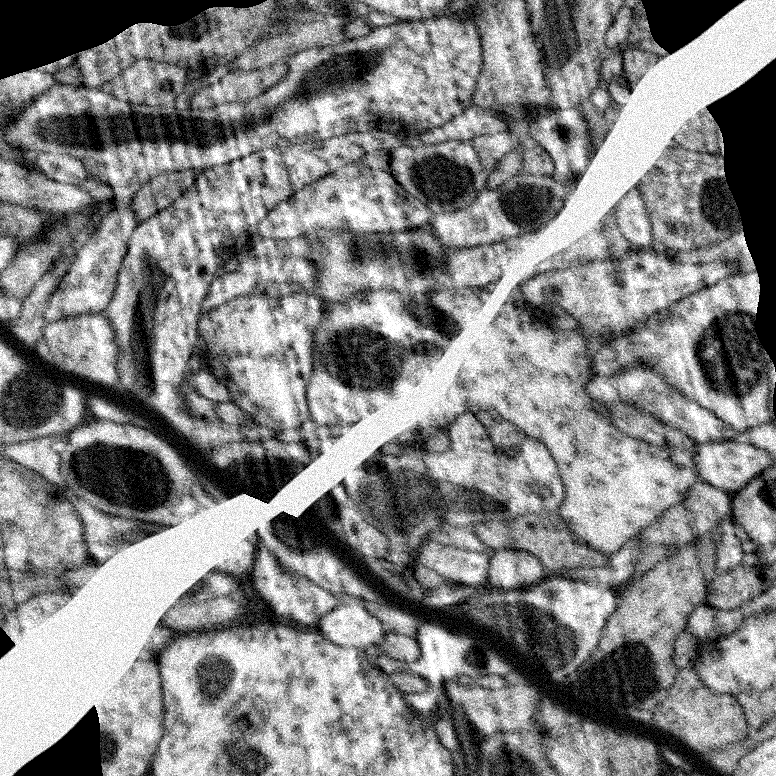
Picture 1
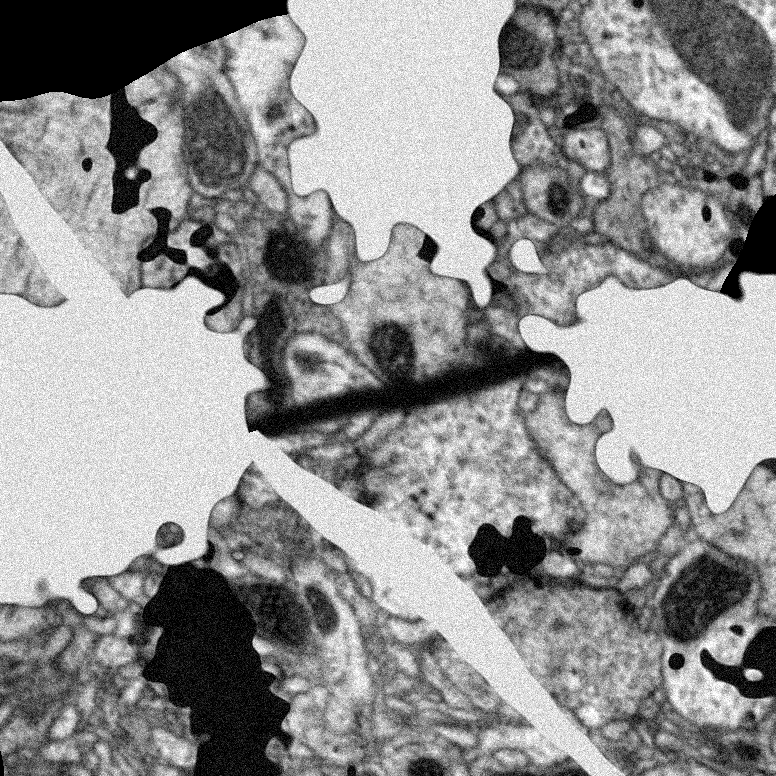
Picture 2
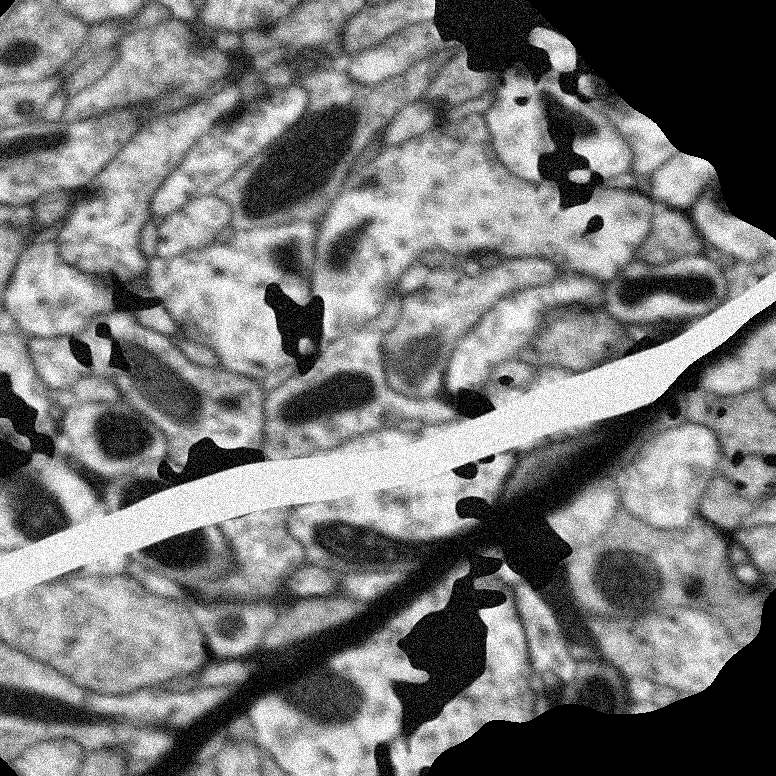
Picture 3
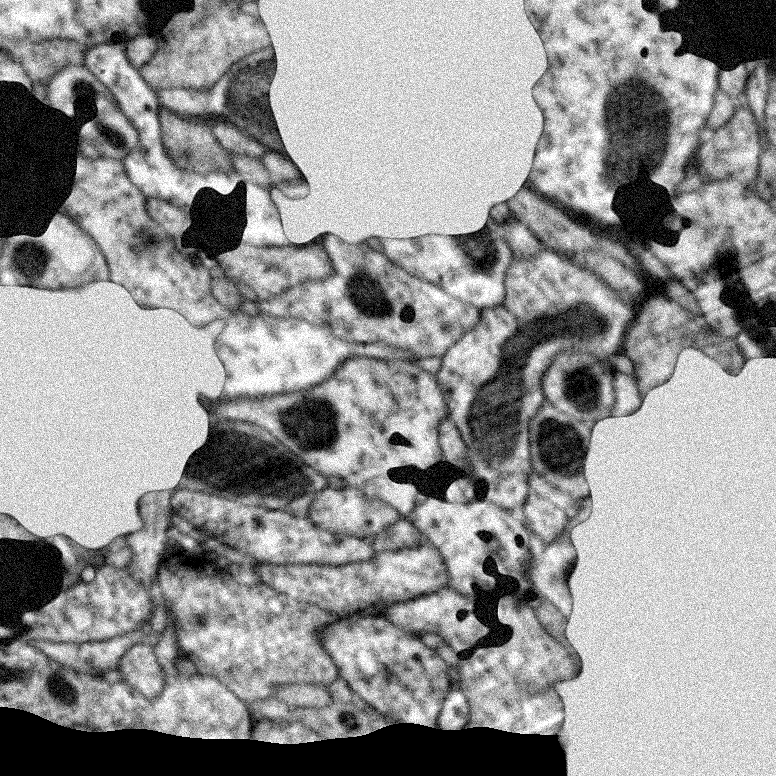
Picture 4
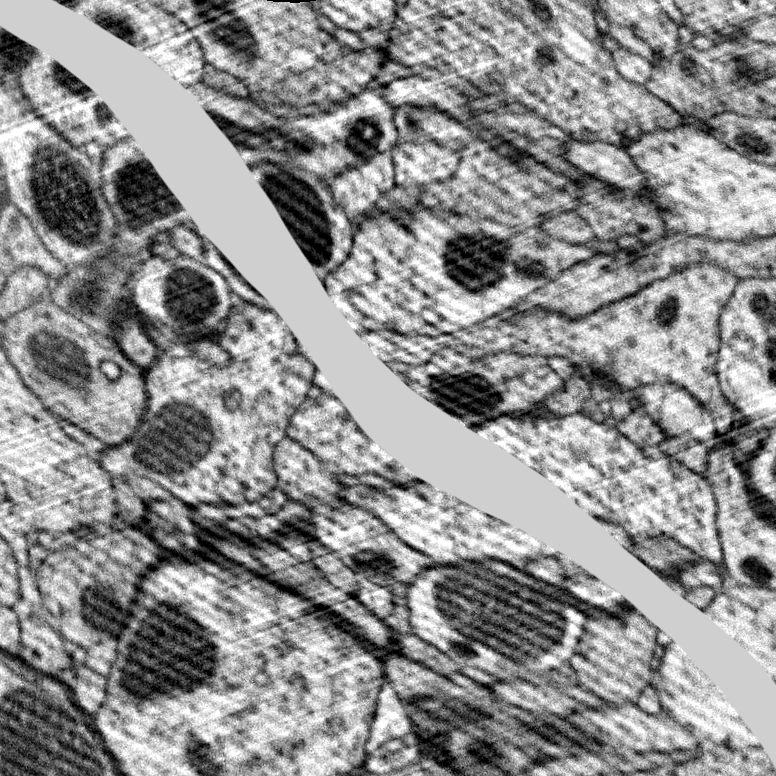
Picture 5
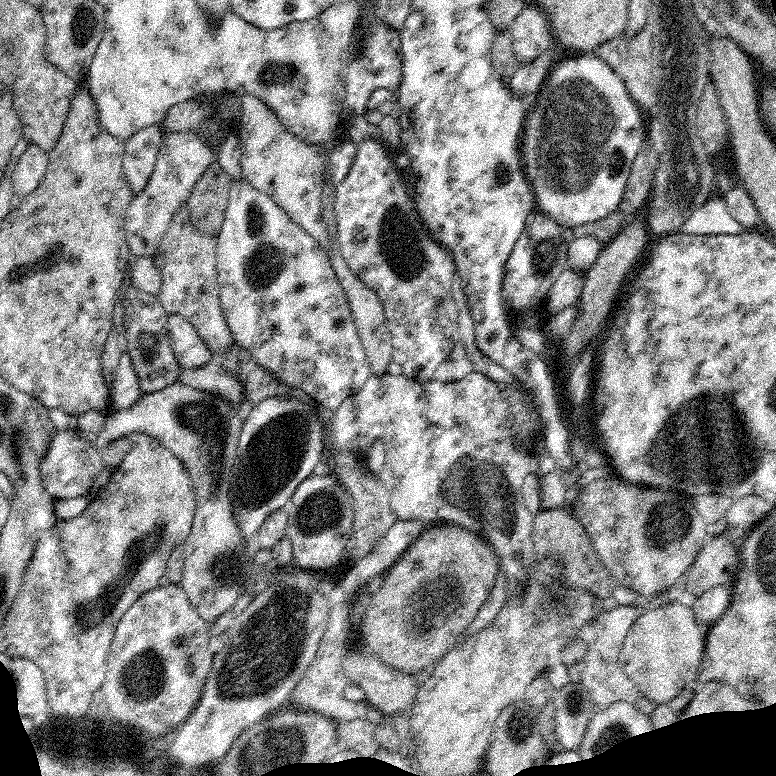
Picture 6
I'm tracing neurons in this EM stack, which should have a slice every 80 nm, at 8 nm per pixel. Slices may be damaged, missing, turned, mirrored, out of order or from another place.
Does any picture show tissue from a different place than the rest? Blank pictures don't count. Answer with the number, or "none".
2

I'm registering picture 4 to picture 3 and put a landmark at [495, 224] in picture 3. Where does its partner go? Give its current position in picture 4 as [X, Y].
[162, 265]

